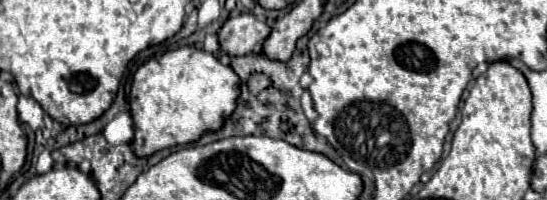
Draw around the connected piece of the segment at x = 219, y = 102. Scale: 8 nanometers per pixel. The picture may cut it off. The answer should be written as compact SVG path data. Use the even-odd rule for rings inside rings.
M196 46L170 50L160 58L142 64L130 90L130 114L134 120L132 150L138 158L170 146L198 142L206 132L216 132L236 110L240 96L240 78L230 66L222 66L214 54Z

